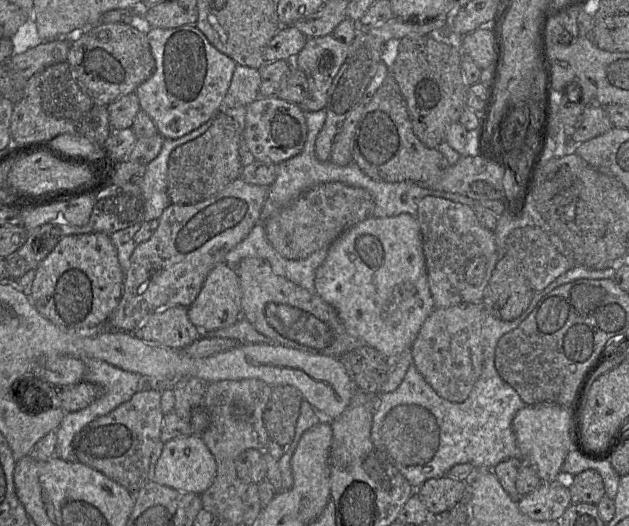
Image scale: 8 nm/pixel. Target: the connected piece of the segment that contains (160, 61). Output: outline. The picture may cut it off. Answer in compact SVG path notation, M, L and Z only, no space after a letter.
M195 26L149 28L147 39L155 60L155 72L135 91L141 110L154 121L166 139L177 139L213 118L228 91L236 63L218 51Z

